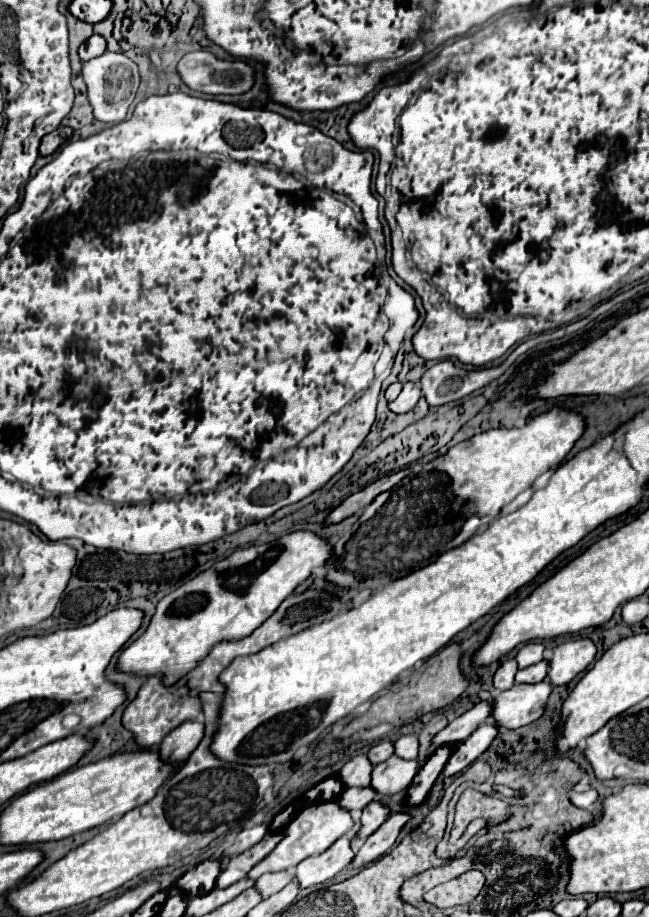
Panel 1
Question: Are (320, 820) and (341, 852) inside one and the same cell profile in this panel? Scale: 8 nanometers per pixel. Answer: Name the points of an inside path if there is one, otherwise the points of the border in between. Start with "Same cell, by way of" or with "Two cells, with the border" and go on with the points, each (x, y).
Two cells, with the border (296, 869), (303, 860), (328, 851), (337, 840), (348, 834)

